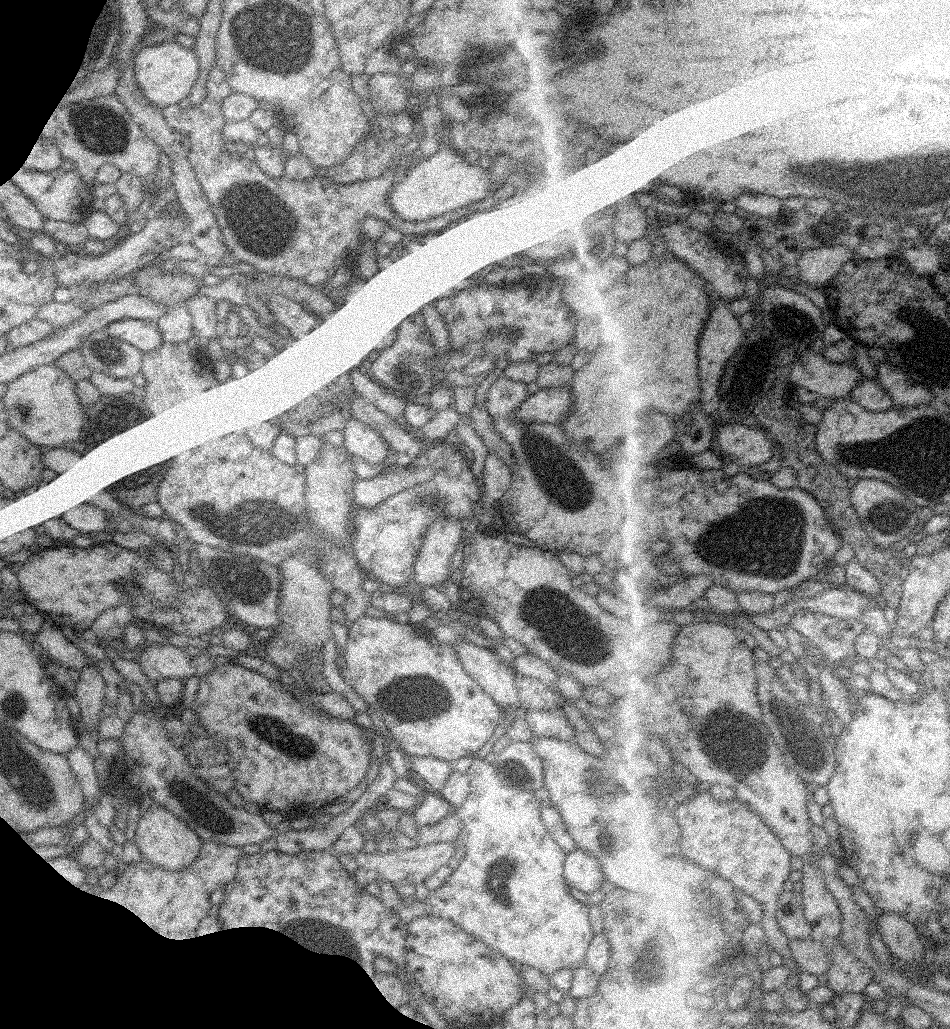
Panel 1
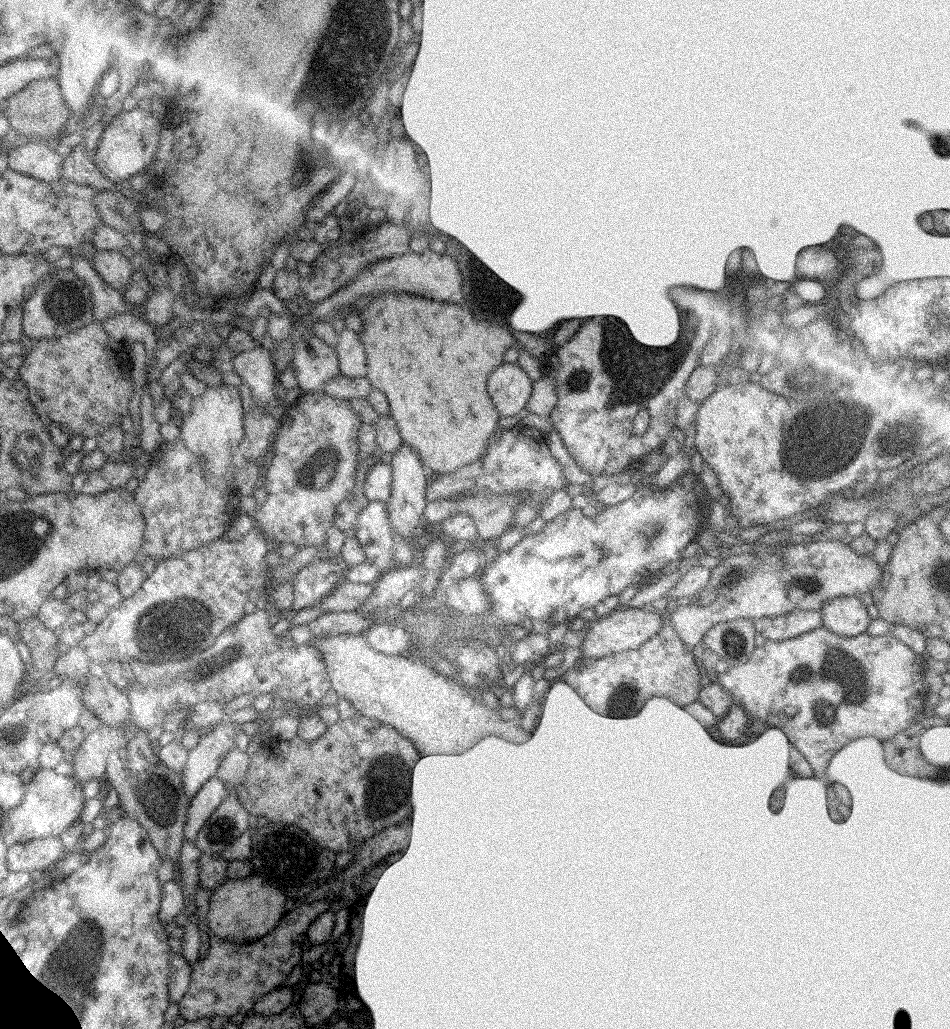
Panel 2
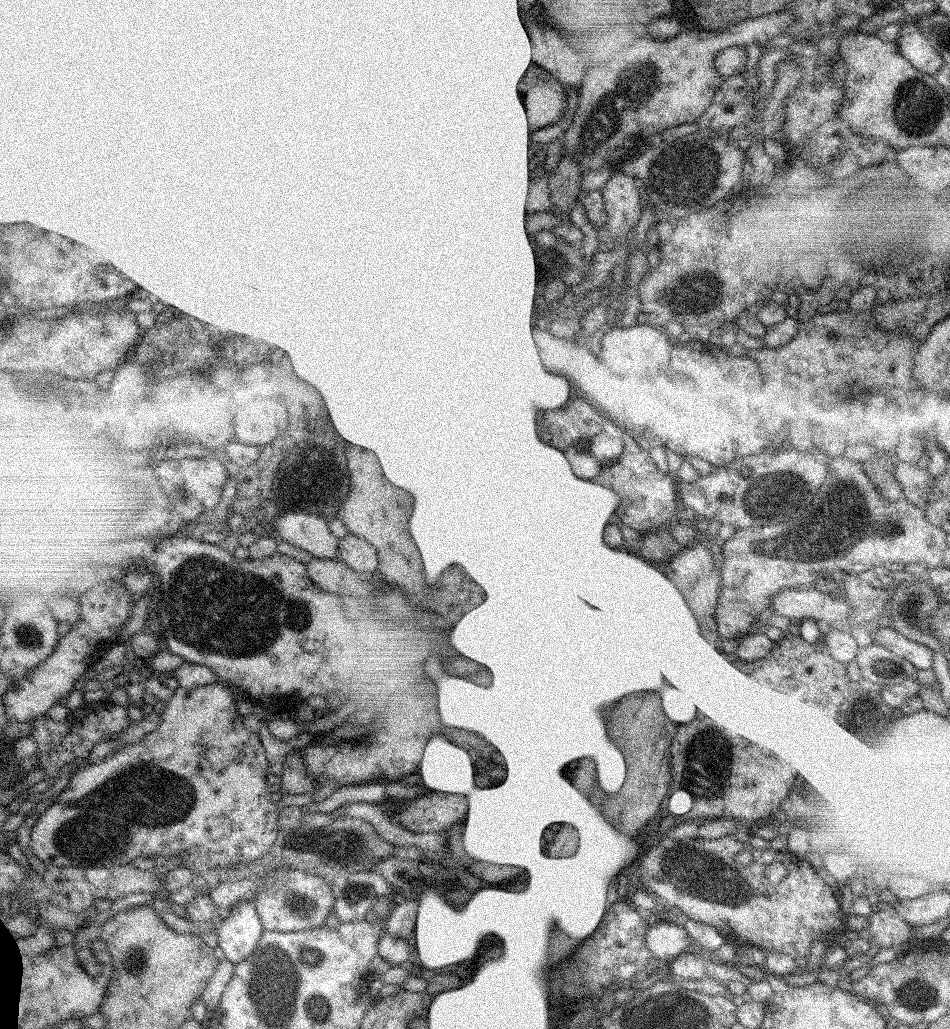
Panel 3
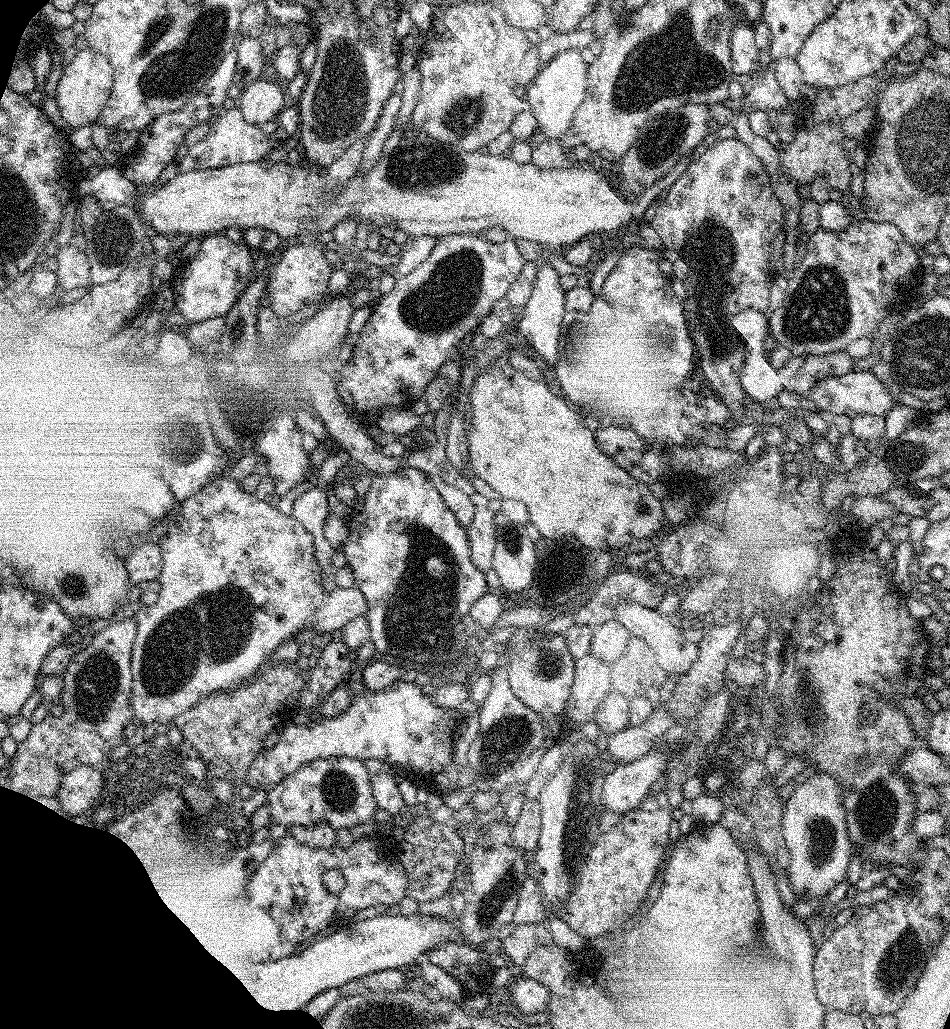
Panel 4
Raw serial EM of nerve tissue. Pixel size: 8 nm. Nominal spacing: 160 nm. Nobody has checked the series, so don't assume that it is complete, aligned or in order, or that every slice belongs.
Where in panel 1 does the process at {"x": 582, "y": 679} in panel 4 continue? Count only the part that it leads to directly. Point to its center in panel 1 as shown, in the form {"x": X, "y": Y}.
{"x": 868, "y": 394}

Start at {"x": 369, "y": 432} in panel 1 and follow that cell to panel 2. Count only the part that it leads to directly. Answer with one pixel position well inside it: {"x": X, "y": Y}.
{"x": 393, "y": 640}

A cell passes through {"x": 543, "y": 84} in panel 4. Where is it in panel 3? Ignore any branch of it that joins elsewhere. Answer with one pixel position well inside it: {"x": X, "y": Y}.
{"x": 793, "y": 604}

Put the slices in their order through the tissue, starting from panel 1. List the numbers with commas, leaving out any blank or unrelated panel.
1, 2, 3, 4

